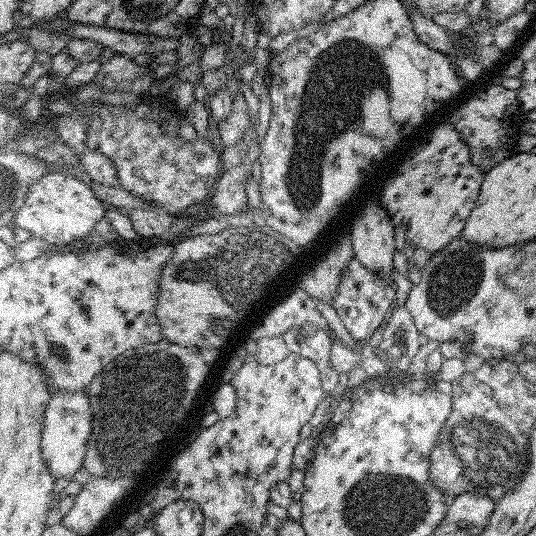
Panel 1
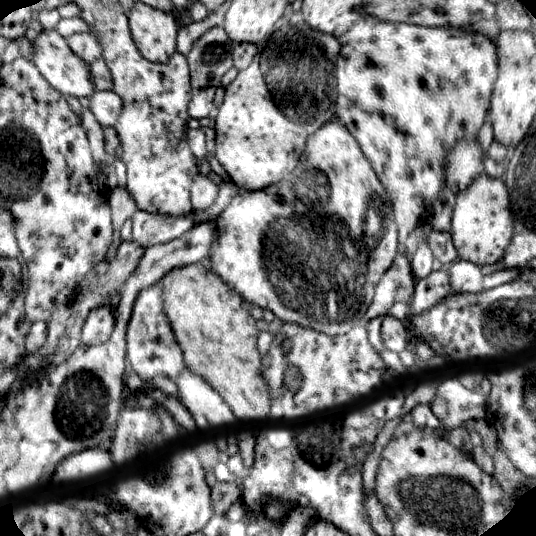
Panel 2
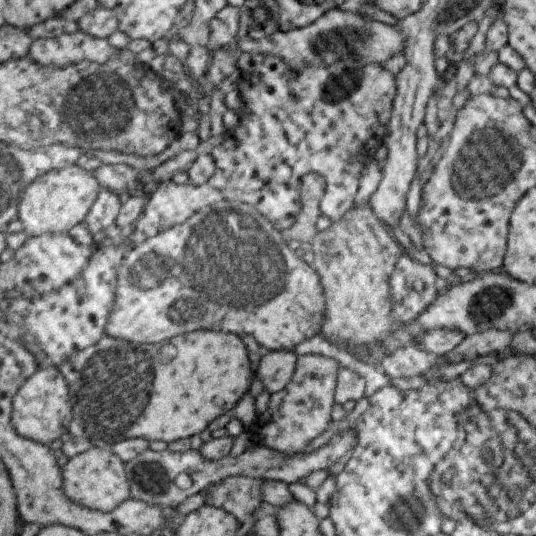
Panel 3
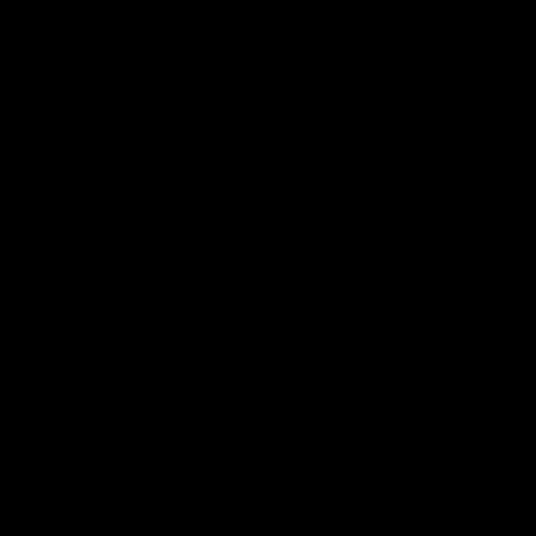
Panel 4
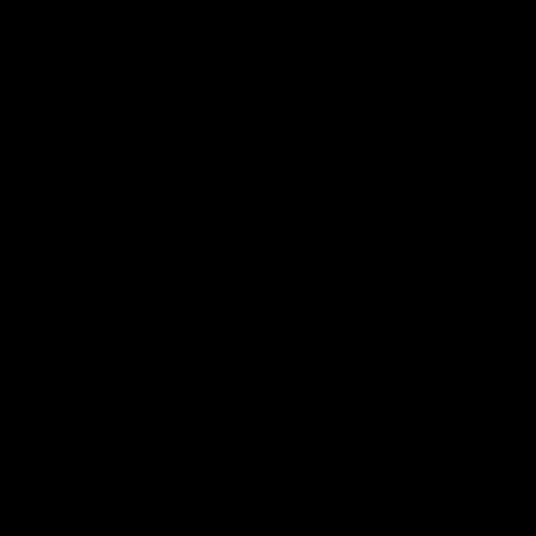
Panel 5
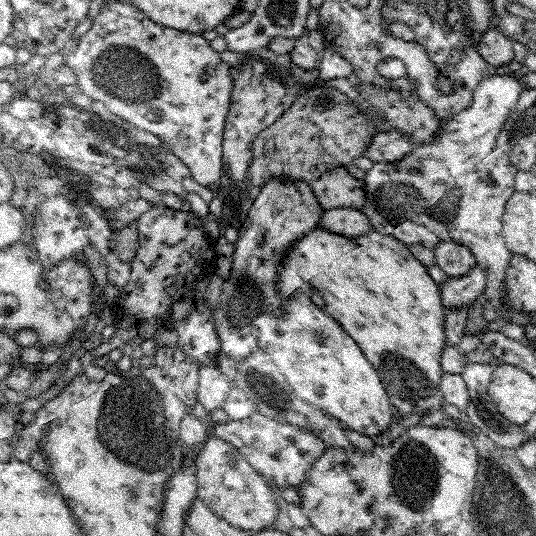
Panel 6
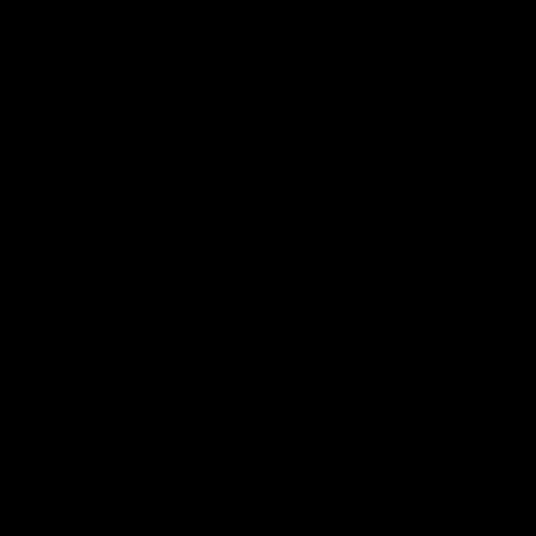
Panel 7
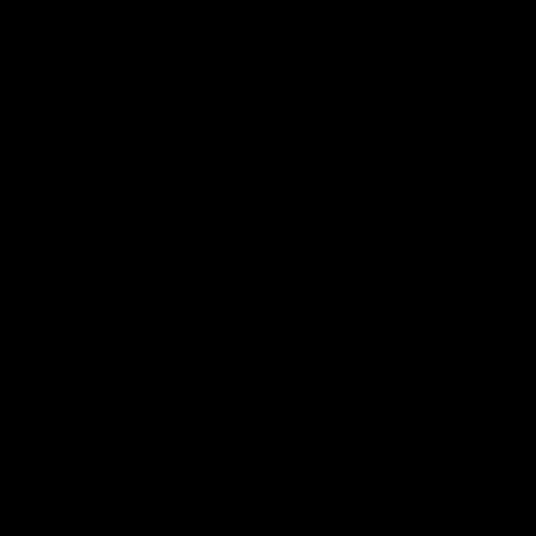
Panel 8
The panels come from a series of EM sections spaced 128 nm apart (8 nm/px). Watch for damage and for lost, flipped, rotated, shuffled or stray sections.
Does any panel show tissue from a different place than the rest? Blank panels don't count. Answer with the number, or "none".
none

